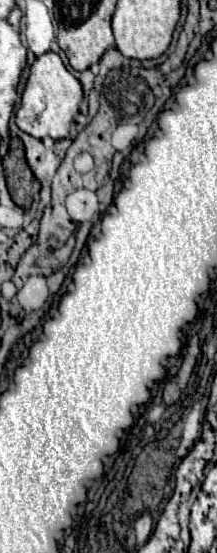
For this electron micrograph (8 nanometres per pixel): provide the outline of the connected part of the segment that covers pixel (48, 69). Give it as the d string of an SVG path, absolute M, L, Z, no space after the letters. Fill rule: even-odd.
M46 52L38 56L30 68L30 78L22 94L22 106L16 112L16 124L22 132L34 138L50 136L54 140L62 140L70 134L70 126L74 124L74 118L80 110L82 96L84 92L80 80L64 68L64 62L56 52Z

